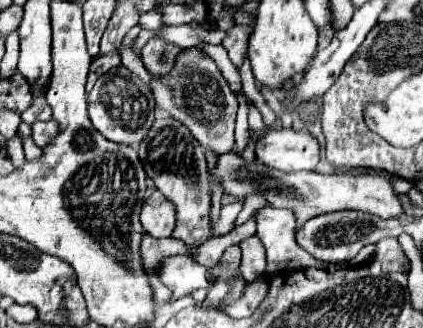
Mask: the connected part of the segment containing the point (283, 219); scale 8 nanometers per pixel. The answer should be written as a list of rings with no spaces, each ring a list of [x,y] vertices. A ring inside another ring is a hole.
[[[266,207],[258,211],[258,231],[256,235],[262,239],[266,247],[266,271],[278,269],[280,261],[298,261],[308,269],[328,269],[328,263],[312,259],[298,243],[296,243],[296,215],[292,209],[274,209]]]

